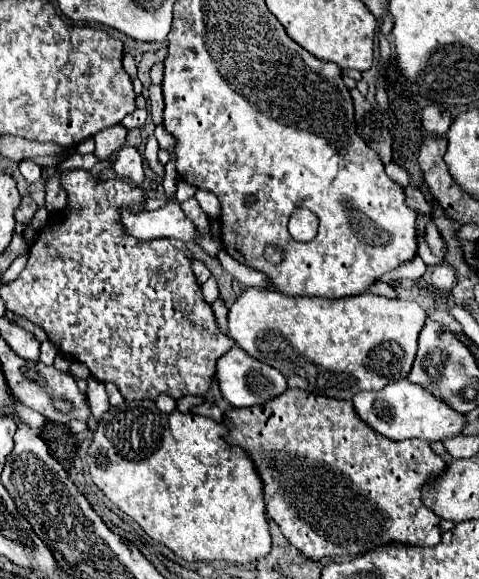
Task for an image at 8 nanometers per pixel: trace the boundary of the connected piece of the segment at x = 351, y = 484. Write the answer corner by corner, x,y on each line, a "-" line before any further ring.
291,388
261,406
229,408
223,414
223,424
229,432
225,438
249,454
263,480
267,516
279,524
283,536
299,552
307,554
307,558
359,556
387,542
419,546
435,546
441,542
439,516
421,504
423,482
447,466
445,460
433,452
429,442
421,438
393,442
391,438
375,434
375,430
367,430
367,426
355,418
349,400
335,400

